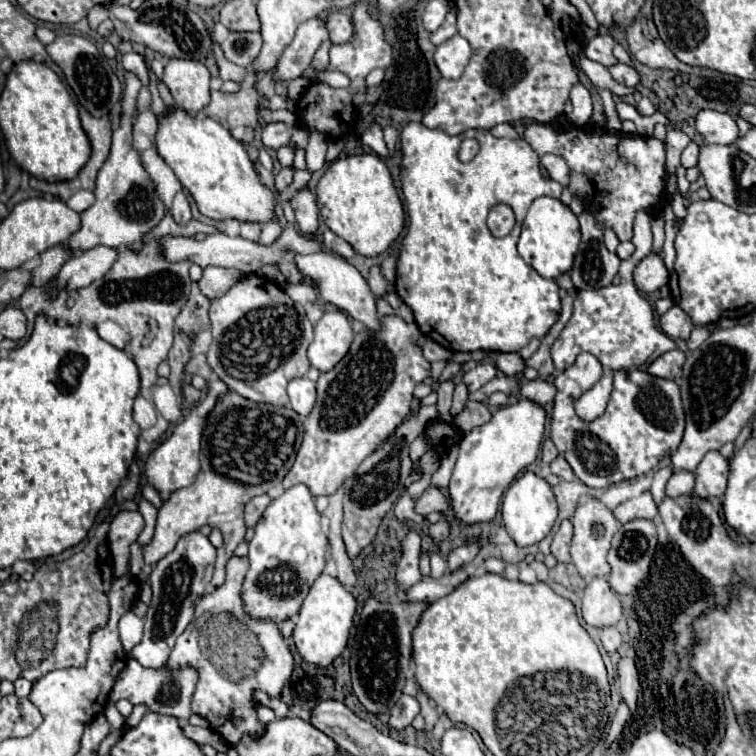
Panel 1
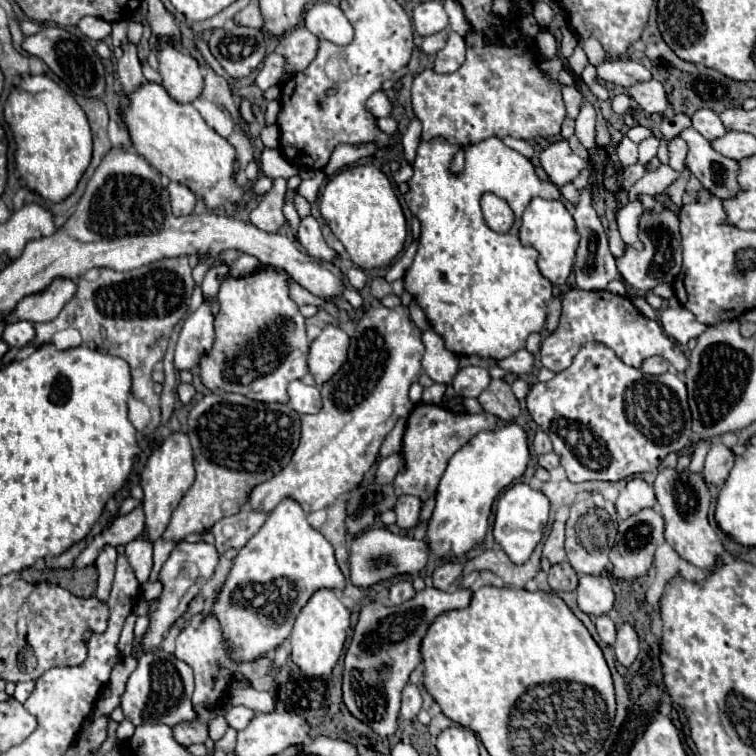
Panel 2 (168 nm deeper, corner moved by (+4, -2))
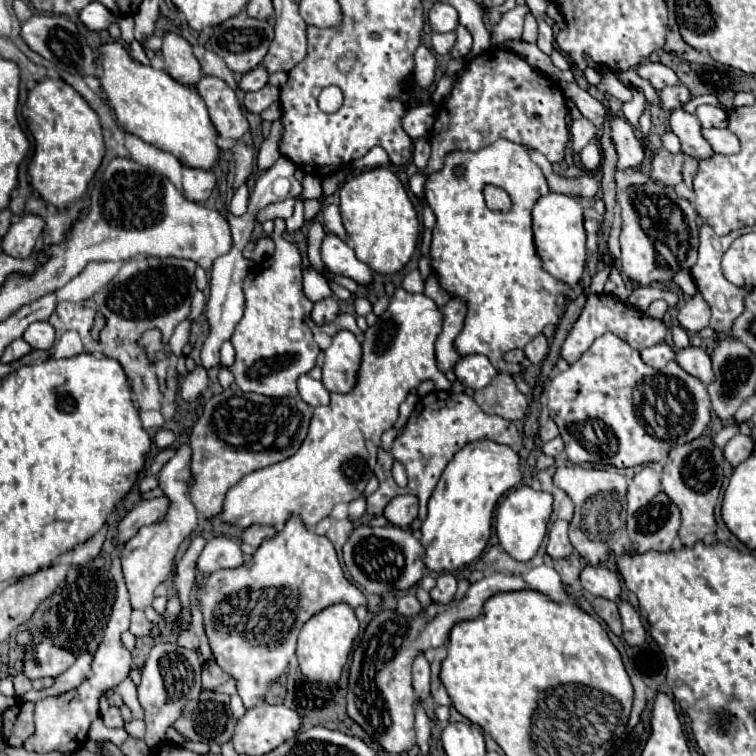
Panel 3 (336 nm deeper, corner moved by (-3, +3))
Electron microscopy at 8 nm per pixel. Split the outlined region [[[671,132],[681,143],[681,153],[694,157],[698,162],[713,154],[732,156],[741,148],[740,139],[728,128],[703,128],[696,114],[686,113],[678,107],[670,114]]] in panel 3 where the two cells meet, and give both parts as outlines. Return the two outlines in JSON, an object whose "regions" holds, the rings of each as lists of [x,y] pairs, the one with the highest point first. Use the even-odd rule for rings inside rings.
{"regions":[[[[678,107],[670,114],[671,132],[674,132],[681,143],[681,153],[694,157],[698,162],[713,157],[712,146],[702,135],[702,126],[696,114],[686,113]]],[[[702,128],[702,135],[712,146],[714,154],[732,156],[740,151],[739,137],[728,128]]]]}

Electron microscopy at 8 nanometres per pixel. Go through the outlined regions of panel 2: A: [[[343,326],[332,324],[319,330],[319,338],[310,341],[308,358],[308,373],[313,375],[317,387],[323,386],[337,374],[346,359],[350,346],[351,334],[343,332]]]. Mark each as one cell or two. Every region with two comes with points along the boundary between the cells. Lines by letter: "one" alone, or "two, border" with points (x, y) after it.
A: one

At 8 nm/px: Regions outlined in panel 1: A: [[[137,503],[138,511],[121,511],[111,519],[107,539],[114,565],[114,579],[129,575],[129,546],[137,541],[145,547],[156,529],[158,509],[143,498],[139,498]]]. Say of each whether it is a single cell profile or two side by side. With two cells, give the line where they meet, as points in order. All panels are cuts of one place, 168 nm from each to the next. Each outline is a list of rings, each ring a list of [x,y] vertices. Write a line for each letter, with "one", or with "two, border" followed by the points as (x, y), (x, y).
A: two, border (138, 510), (144, 520), (144, 525), (137, 540)

